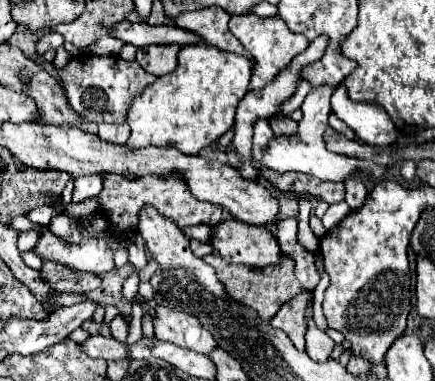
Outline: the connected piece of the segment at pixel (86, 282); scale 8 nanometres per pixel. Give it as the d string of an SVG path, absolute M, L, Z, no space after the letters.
M45 260L41 278L45 278L45 282L49 282L55 292L65 292L65 294L87 294L101 284L101 278L97 278L95 274L73 274L63 266L55 266L53 262Z

